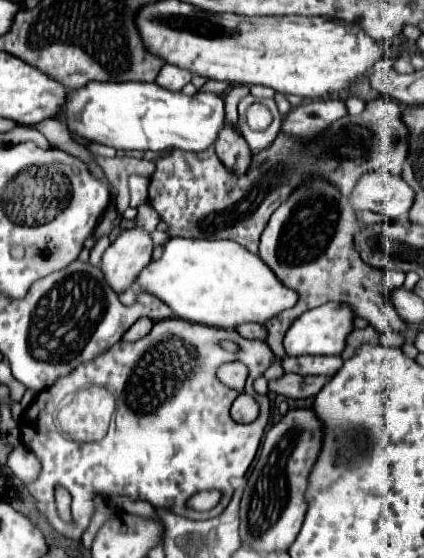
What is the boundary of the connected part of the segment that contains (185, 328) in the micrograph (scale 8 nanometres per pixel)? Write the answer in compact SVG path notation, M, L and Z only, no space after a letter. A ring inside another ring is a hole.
M167 318L167 320L155 322L151 332L147 336L143 336L141 340L117 342L111 350L107 350L107 354L99 354L99 358L95 362L87 362L87 366L79 366L79 370L75 370L75 374L69 374L67 378L59 378L59 382L55 382L55 386L37 394L33 404L23 412L23 416L19 420L23 444L29 450L33 450L33 454L41 460L41 466L43 466L39 478L35 482L27 484L29 494L37 500L37 510L49 518L51 526L55 526L55 530L59 534L63 534L71 540L79 540L81 534L85 532L85 528L89 526L89 518L95 508L95 502L93 502L95 496L129 496L133 500L141 498L141 500L151 502L155 508L171 508L175 514L181 514L191 520L207 520L207 518L219 516L225 510L225 506L229 504L231 494L233 494L231 478L245 476L247 468L251 466L251 462L257 454L259 442L265 434L267 420L269 420L269 398L257 394L253 390L253 382L271 366L271 362L273 362L273 354L271 354L269 346L261 340L247 340L247 338L239 336L237 330L211 328L211 326L193 324L193 322L187 322L181 318ZM233 360L243 362L251 370L247 376L245 392L251 394L259 402L259 416L251 424L233 422L233 418L229 416L229 408L231 408L233 400L239 396L239 392L227 388L215 376L217 368L223 362L233 362ZM91 384L107 386L115 394L115 400L117 400L115 434L113 434L113 438L105 438L101 442L87 442L87 444L67 440L53 422L51 406L59 406L59 402L67 394L73 394L79 388L91 386ZM55 486L67 488L67 492L73 498L73 502L71 502L73 524L59 520L59 514L55 508L55 498L53 498ZM203 490L221 492L219 504L215 508L211 508L209 512L195 512L195 510L187 508L187 500Z

